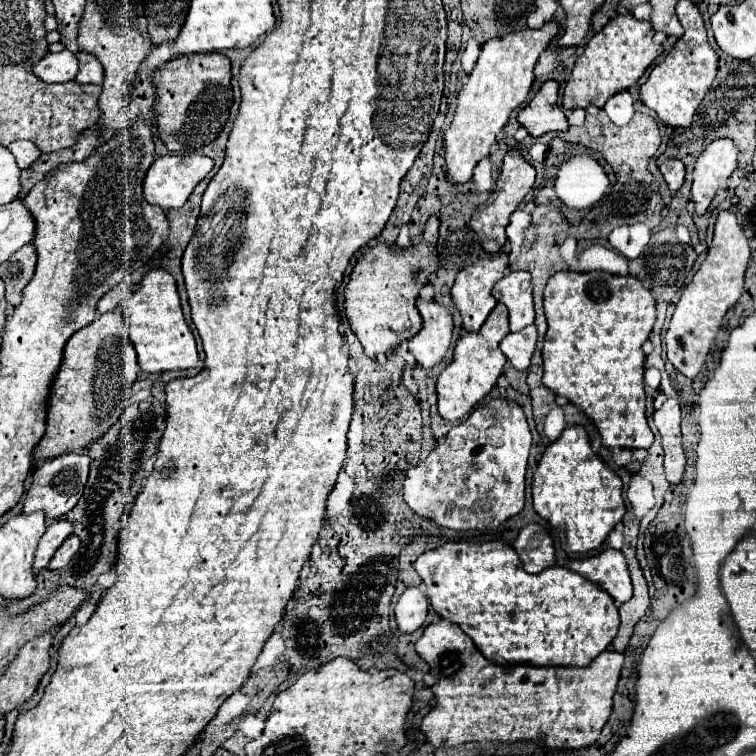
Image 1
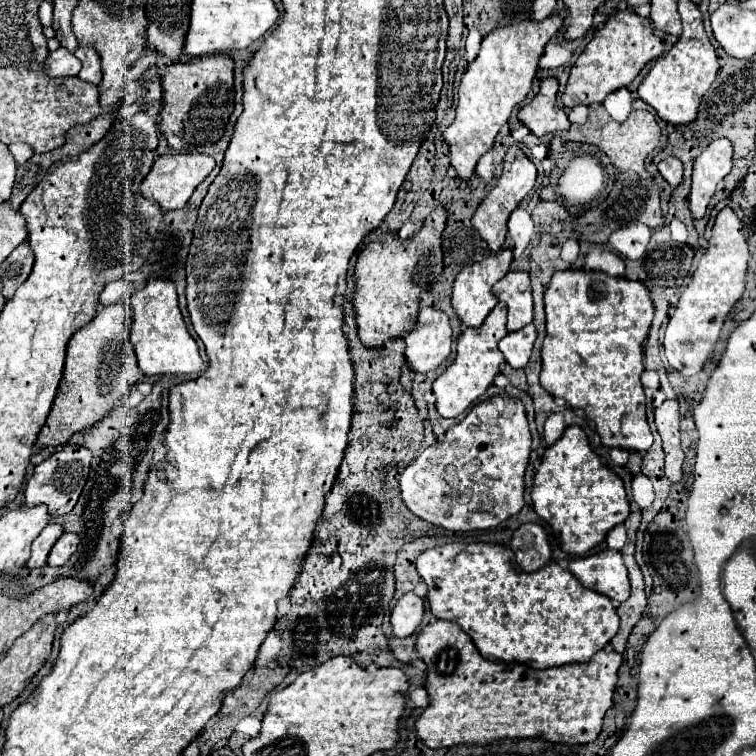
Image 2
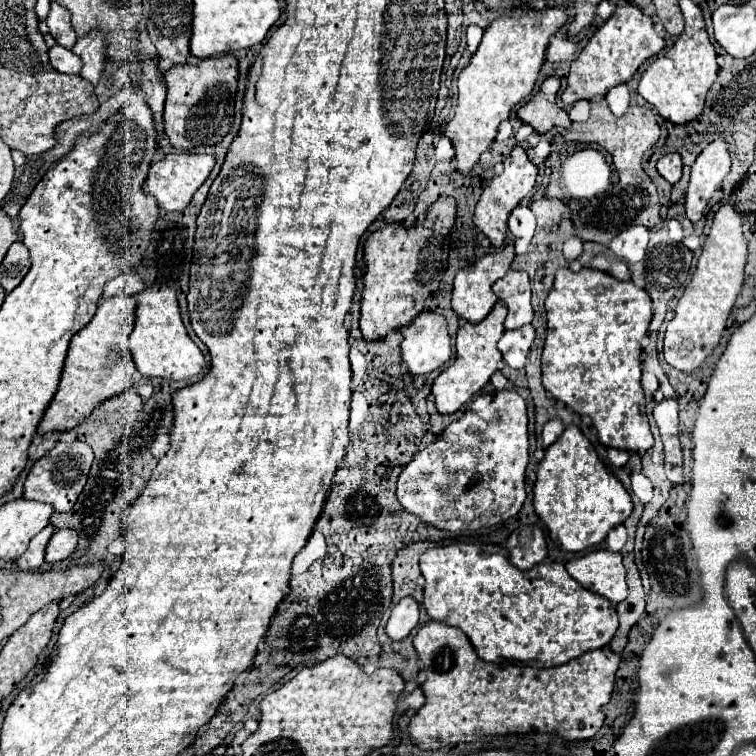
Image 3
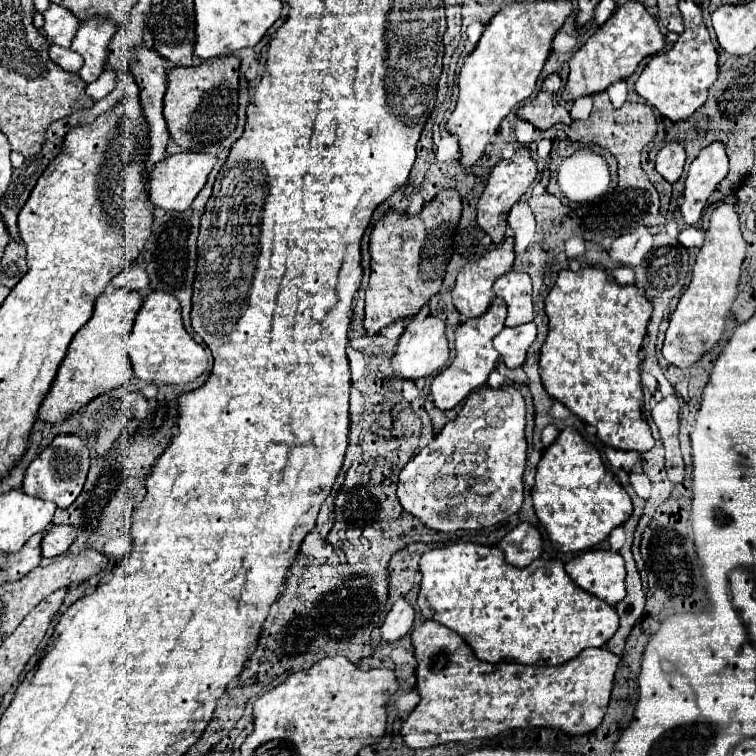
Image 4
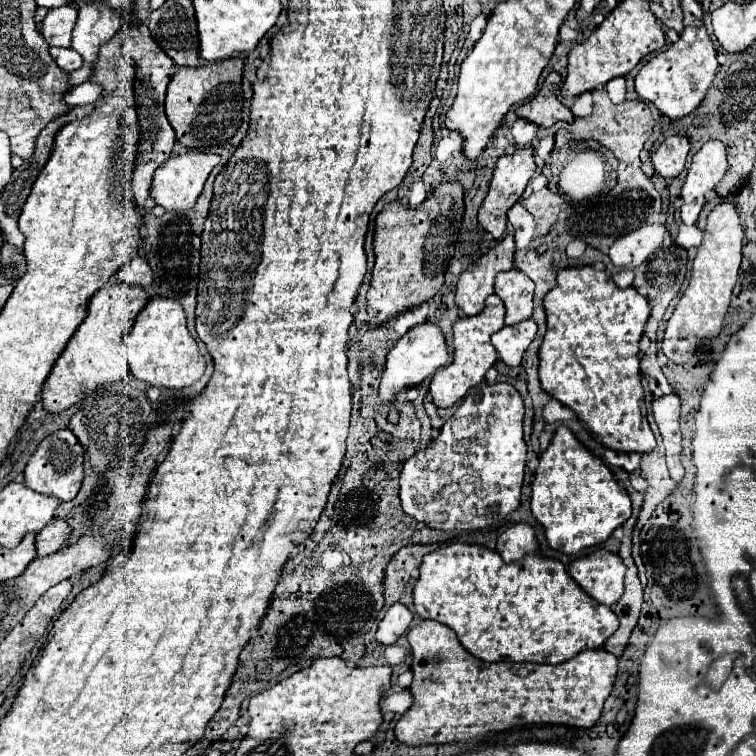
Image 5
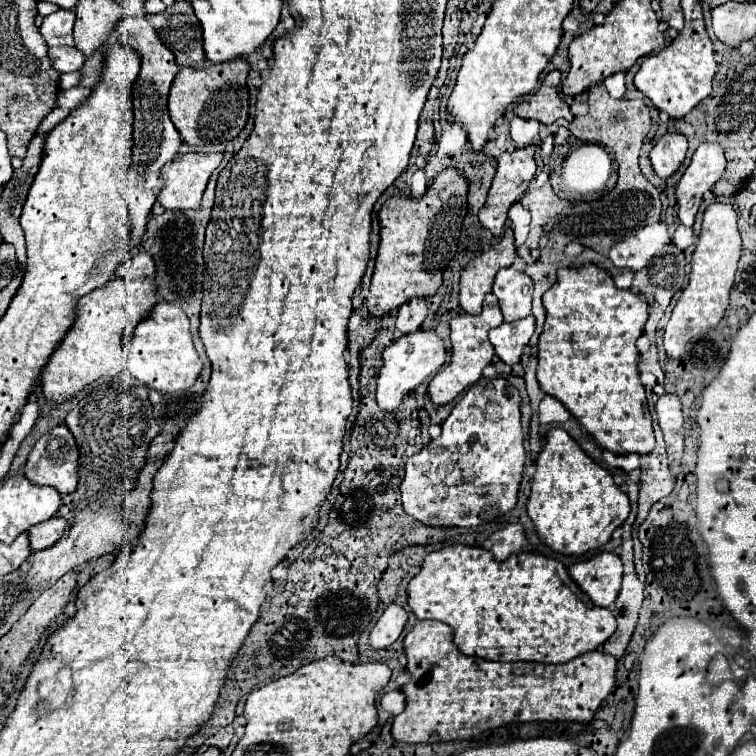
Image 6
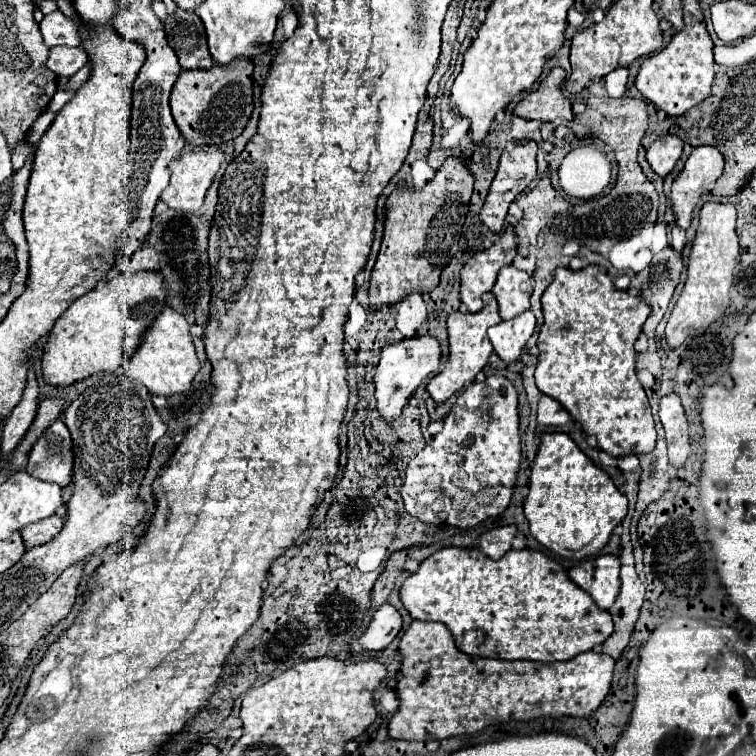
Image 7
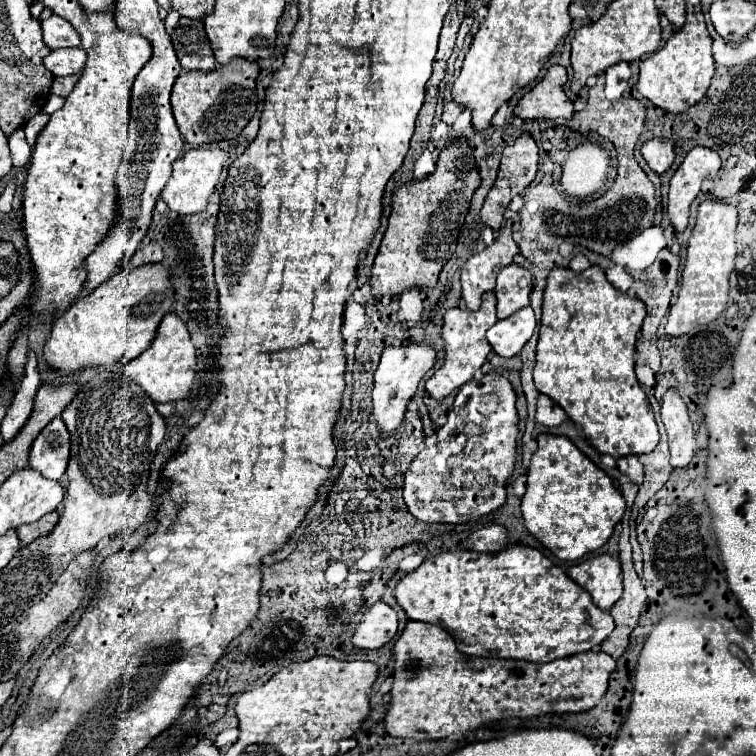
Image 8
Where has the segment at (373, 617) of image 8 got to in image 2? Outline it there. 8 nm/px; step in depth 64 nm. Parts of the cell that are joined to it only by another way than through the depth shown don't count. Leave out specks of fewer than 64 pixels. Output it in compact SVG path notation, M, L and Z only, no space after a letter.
M406 592L392 610L392 630L398 638L414 634L424 616L424 598L414 592Z

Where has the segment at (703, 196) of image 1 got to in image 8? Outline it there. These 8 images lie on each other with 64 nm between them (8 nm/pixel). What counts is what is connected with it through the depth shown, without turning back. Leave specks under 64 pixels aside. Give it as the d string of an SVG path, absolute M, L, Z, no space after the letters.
M696 146L688 152L680 168L670 180L668 192L668 214L676 232L684 232L688 226L688 210L692 200L700 194L704 178L714 178L720 170L720 156L710 150Z

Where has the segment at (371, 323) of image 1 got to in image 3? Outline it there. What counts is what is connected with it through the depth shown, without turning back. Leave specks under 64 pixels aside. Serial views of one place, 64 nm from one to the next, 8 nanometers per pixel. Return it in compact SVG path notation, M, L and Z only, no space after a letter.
M438 198L428 214L424 216L424 222L412 228L404 228L404 224L386 224L378 232L370 234L370 238L364 244L364 290L360 300L360 330L362 338L382 340L388 332L400 330L408 326L422 310L424 302L432 292L438 288L444 272L446 272L446 260L448 260L448 242L446 236L456 220L456 200L454 198Z

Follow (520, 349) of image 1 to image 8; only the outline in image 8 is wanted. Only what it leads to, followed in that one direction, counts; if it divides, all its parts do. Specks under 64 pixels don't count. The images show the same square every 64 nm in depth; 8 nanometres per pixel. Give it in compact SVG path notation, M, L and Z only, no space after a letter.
M530 306L518 310L518 314L512 314L510 318L498 320L486 334L492 350L502 358L518 356L524 344L534 334L536 320Z

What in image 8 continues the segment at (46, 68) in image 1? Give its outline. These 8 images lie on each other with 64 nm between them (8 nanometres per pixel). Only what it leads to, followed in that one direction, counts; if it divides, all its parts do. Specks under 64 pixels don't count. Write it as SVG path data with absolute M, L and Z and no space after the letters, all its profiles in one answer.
M60 48L50 52L44 58L44 66L54 74L54 76L70 76L82 72L86 64L86 52L78 48Z

